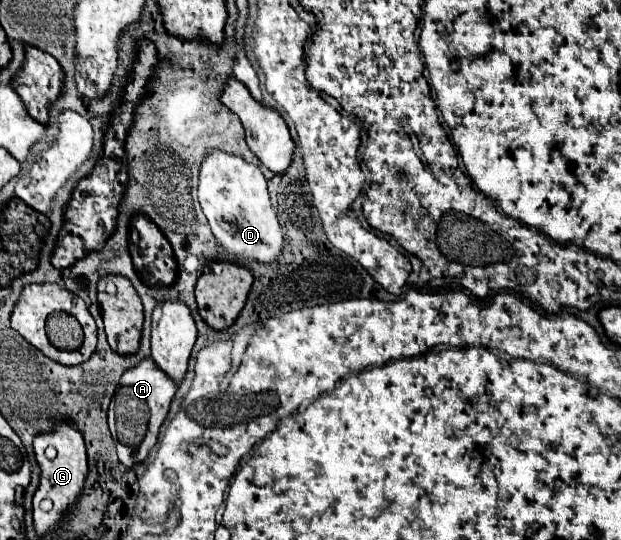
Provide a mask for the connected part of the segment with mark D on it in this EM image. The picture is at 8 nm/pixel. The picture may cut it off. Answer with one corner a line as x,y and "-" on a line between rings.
223,150
207,152
199,172
199,204
221,250
259,262
271,262
279,256
283,248
283,234
269,202
267,180
259,166

